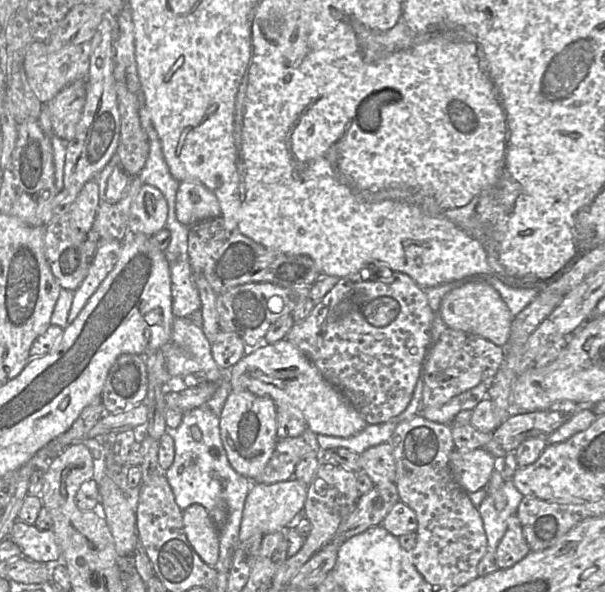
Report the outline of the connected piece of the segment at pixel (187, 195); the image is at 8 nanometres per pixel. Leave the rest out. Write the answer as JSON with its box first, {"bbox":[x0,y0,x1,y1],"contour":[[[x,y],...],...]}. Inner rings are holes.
{"bbox":[175,182,221,226],"contour":[[[181,182],[175,203],[176,217],[181,224],[186,226],[221,217],[221,208],[217,197],[200,182]]]}

